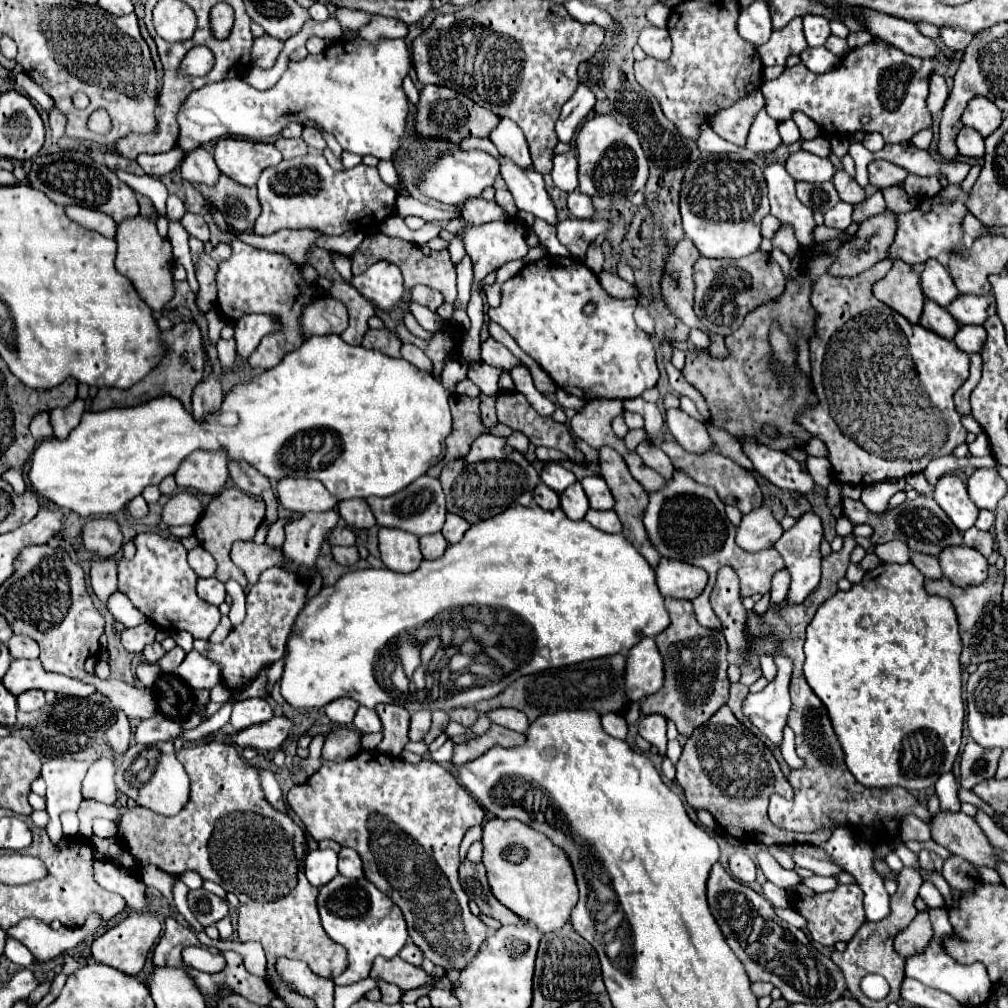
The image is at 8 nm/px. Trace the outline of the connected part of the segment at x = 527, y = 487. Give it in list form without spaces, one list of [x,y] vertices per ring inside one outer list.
[[[485,433],[475,439],[467,457],[443,467],[439,481],[443,483],[449,513],[463,517],[467,523],[479,523],[513,505],[533,505],[533,491],[541,481],[539,473],[519,451],[505,453],[505,445],[503,437]]]

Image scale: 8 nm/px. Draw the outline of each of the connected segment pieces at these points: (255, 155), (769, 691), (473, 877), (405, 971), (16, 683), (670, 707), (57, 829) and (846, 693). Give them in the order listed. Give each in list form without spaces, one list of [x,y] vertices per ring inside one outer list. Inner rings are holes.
[[[235,137],[217,141],[213,157],[223,175],[247,187],[253,187],[257,183],[263,169],[279,165],[283,159],[273,143],[255,143]]]
[[[775,655],[773,661],[777,665],[775,679],[761,693],[747,695],[743,703],[743,713],[759,731],[763,731],[775,745],[779,745],[787,713],[791,709],[789,681],[793,663],[787,655]]]
[[[463,861],[461,869],[459,869],[459,877],[463,881],[463,889],[469,895],[469,899],[473,899],[481,913],[501,921],[501,925],[527,925],[525,919],[519,919],[519,915],[515,915],[511,909],[507,909],[505,905],[501,905],[499,901],[495,901],[495,895],[491,893],[491,887],[487,883],[485,877],[485,867],[483,863],[471,863],[471,861]]]
[[[399,955],[393,957],[393,959],[383,959],[383,957],[377,957],[373,961],[373,969],[371,969],[371,977],[375,981],[383,979],[387,983],[395,983],[399,985],[403,991],[409,991],[409,989],[415,989],[415,987],[421,987],[429,981],[437,981],[437,985],[445,985],[445,979],[437,977],[437,975],[429,975],[425,973],[421,967],[415,967],[407,961],[403,961]]]
[[[15,659],[3,677],[3,685],[15,697],[31,689],[43,689],[43,691],[53,691],[57,695],[75,695],[75,697],[89,697],[95,691],[93,685],[87,685],[79,679],[45,671],[39,659],[33,661]]]
[[[665,597],[665,607],[671,615],[671,625],[657,635],[657,647],[665,661],[665,685],[659,693],[647,697],[641,705],[643,711],[657,711],[659,715],[671,719],[677,725],[677,731],[685,737],[693,733],[699,725],[709,721],[709,717],[727,703],[729,699],[729,679],[727,679],[727,641],[721,631],[707,629],[697,623],[691,601]],[[687,679],[689,685],[699,685],[699,693],[703,691],[703,681],[711,679],[711,687],[705,697],[689,701],[687,699]]]
[[[61,757],[47,759],[41,767],[41,777],[47,783],[47,813],[49,823],[45,831],[53,841],[63,837],[59,815],[63,811],[77,811],[83,795],[81,795],[81,781],[89,769],[89,763],[83,761],[65,761]]]
[[[881,563],[873,571],[867,571],[861,583],[855,583],[849,591],[837,591],[829,601],[825,601],[813,621],[807,627],[807,641],[805,641],[805,665],[803,673],[811,689],[817,693],[817,697],[823,701],[823,705],[829,711],[833,729],[839,737],[839,743],[843,745],[845,757],[847,757],[847,767],[855,775],[855,779],[861,785],[867,787],[905,787],[909,791],[919,791],[919,789],[931,789],[939,775],[951,771],[955,757],[961,747],[961,731],[963,731],[963,719],[965,719],[965,703],[961,697],[961,651],[963,643],[959,637],[959,621],[957,613],[951,601],[933,597],[925,591],[925,577],[915,569],[915,565],[905,563],[905,565],[893,565],[893,563]]]

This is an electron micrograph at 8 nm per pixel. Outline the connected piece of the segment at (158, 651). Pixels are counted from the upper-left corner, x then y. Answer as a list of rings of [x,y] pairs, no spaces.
[[[155,641],[155,643],[151,643],[151,645],[147,645],[145,649],[143,649],[143,659],[147,661],[147,663],[159,663],[159,659],[165,655],[165,649]]]

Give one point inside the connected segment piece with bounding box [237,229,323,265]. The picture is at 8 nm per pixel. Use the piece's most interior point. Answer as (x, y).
(295, 243)

